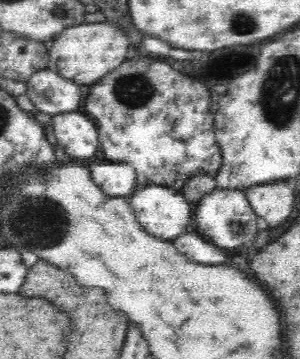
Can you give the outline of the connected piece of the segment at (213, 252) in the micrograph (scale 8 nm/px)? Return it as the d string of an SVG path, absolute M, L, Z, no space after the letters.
M195 232L182 233L175 238L172 243L183 255L192 262L204 264L206 266L216 266L224 264L226 254L220 250L220 247L204 240Z

